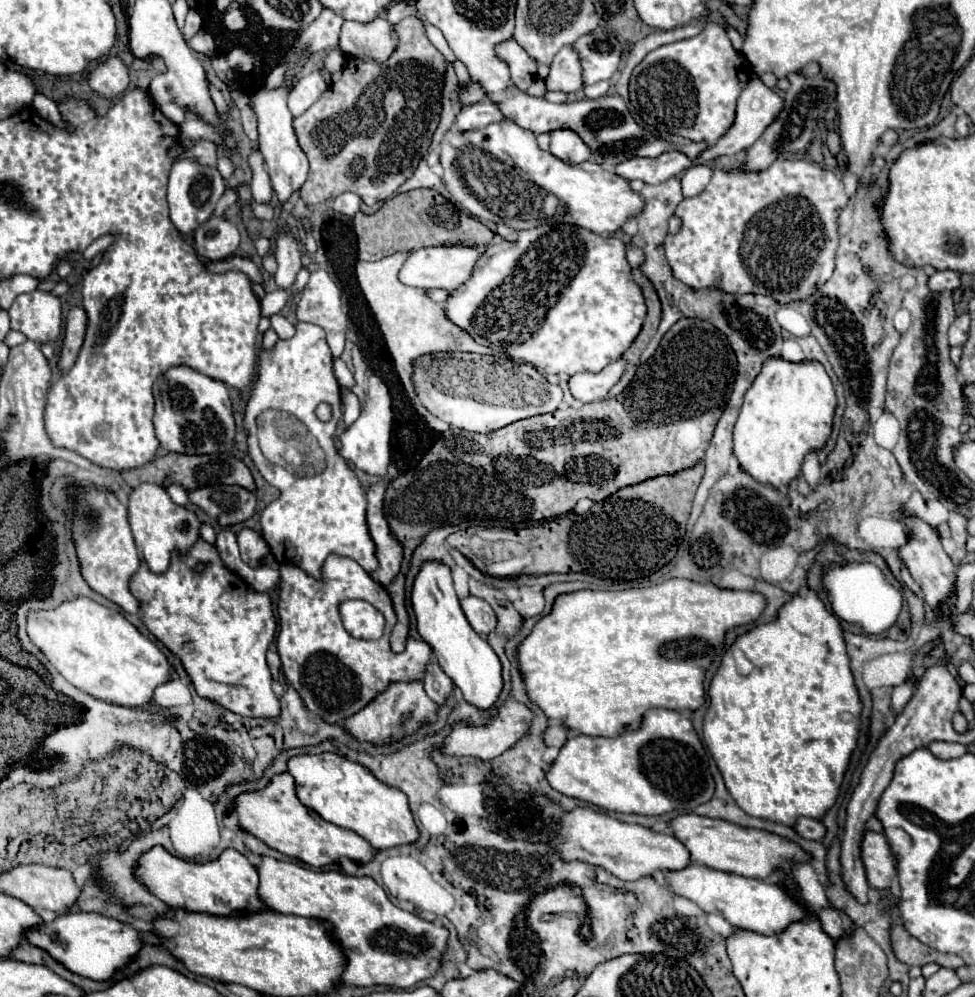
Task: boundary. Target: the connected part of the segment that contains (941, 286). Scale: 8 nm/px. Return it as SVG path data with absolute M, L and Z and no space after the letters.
M935 271L929 277L929 289L937 291L937 293L941 293L945 289L953 291L953 289L957 289L957 285L959 285L959 277L955 271Z

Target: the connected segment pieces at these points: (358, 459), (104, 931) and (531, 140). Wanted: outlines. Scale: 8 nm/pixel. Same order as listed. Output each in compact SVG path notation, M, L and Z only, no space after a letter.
M373 375L369 379L369 395L363 403L359 419L351 427L347 427L345 433L341 435L341 455L369 475L385 475L391 459L389 453L391 421L393 421L393 413L391 413L391 397L387 385L377 375Z
M67 913L51 923L27 929L25 939L33 947L47 951L65 969L95 981L107 981L119 967L129 963L141 947L139 931L99 913Z
M515 121L491 123L485 129L457 133L447 131L445 141L441 143L441 165L443 165L443 185L451 195L453 205L461 211L477 217L479 221L505 223L513 229L531 229L539 225L555 225L555 223L571 223L577 227L585 227L593 233L605 235L615 233L629 217L639 215L643 209L643 199L629 189L627 181L605 169L603 165L585 161L581 165L569 165L553 157L549 151L541 151L537 139L527 129L521 129Z

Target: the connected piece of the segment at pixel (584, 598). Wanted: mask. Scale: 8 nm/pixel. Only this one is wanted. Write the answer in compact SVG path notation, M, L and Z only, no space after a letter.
M667 579L663 583L645 587L645 589L625 589L625 591L591 591L591 589L583 589L583 591L573 591L573 593L563 593L557 595L557 601L553 603L553 609L549 611L549 615L541 617L533 631L517 645L517 665L519 665L519 675L525 683L527 689L527 697L531 699L531 703L535 703L545 717L551 723L561 723L565 725L569 731L581 733L581 735L593 735L593 737L617 737L623 731L631 731L637 729L641 723L643 713L649 707L665 707L665 709L673 709L673 711L695 711L701 703L703 703L703 675L705 669L711 665L713 657L719 653L721 645L723 645L723 637L725 631L737 627L737 625L747 625L753 619L759 617L759 613L765 607L765 599L759 593L753 591L729 591L729 589L721 589L713 583L695 583L689 579Z

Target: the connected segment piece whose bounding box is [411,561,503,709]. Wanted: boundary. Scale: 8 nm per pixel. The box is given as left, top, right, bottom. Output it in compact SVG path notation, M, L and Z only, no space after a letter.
M437 561L421 565L421 573L415 575L411 589L411 607L415 611L419 635L431 645L437 663L461 689L465 701L479 709L493 707L503 687L501 661L489 643L479 633L473 633L473 627L465 619L447 565L437 565Z

